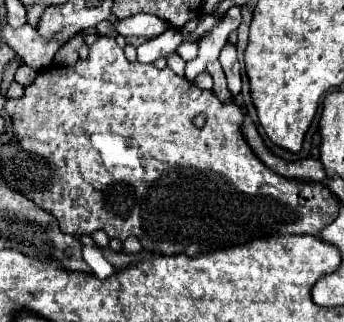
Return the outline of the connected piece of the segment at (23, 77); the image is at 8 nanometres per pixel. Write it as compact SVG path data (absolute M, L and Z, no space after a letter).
M22 65L22 67L16 71L16 83L24 85L24 87L26 87L28 83L32 83L34 77L36 77L36 71L32 71L28 65Z

